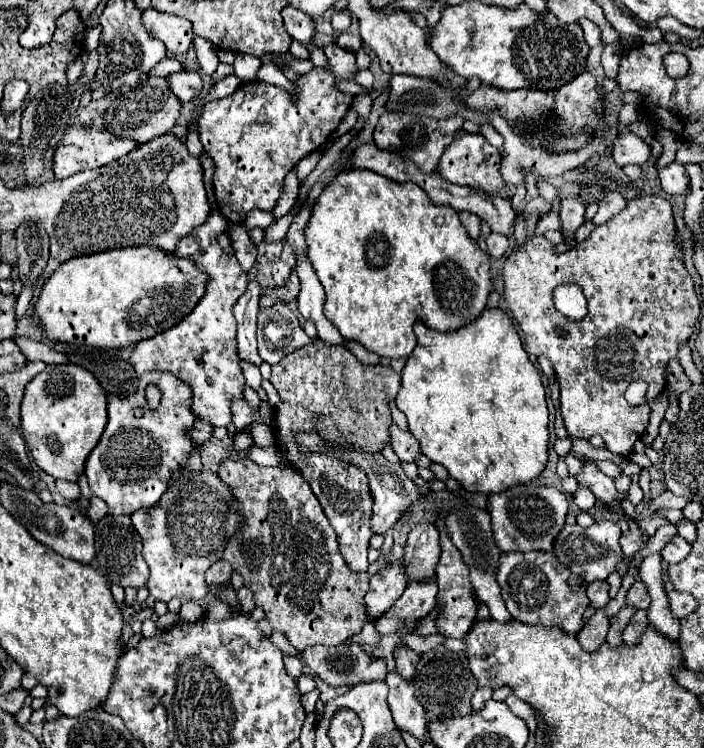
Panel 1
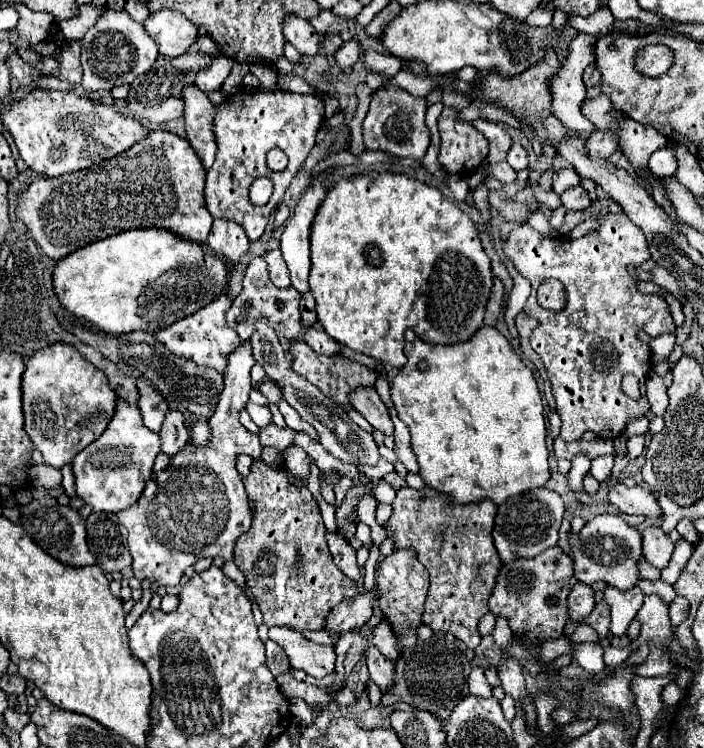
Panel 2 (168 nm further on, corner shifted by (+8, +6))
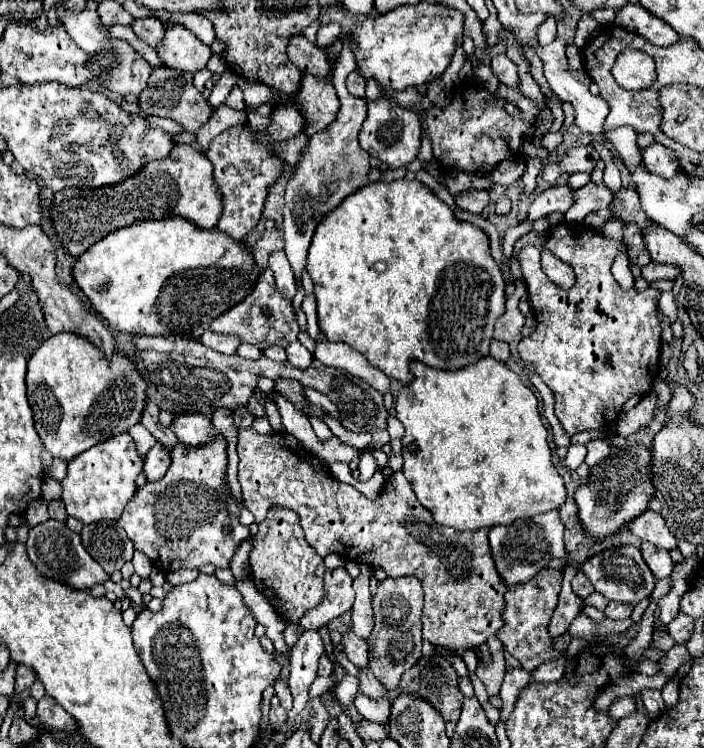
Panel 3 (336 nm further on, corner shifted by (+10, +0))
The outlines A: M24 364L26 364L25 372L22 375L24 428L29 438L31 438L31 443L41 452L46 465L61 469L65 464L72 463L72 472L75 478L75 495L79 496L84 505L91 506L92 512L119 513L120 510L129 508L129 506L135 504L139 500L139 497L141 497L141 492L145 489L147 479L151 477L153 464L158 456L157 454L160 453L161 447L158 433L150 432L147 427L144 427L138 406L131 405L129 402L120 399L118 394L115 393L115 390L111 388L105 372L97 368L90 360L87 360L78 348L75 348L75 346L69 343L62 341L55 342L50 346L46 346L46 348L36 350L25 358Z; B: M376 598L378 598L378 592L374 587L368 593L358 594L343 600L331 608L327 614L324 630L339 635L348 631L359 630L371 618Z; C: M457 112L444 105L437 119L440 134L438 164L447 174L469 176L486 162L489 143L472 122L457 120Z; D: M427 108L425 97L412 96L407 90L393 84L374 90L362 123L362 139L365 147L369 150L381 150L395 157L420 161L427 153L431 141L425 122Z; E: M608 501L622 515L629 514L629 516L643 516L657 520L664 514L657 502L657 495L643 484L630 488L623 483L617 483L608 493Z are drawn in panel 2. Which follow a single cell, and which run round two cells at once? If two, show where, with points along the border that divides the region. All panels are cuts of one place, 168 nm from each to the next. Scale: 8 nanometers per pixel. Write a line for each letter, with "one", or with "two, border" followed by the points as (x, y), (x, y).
A: two, border (120, 399), (104, 430), (85, 446), (73, 458), (72, 462)
B: one
C: one
D: one
E: one

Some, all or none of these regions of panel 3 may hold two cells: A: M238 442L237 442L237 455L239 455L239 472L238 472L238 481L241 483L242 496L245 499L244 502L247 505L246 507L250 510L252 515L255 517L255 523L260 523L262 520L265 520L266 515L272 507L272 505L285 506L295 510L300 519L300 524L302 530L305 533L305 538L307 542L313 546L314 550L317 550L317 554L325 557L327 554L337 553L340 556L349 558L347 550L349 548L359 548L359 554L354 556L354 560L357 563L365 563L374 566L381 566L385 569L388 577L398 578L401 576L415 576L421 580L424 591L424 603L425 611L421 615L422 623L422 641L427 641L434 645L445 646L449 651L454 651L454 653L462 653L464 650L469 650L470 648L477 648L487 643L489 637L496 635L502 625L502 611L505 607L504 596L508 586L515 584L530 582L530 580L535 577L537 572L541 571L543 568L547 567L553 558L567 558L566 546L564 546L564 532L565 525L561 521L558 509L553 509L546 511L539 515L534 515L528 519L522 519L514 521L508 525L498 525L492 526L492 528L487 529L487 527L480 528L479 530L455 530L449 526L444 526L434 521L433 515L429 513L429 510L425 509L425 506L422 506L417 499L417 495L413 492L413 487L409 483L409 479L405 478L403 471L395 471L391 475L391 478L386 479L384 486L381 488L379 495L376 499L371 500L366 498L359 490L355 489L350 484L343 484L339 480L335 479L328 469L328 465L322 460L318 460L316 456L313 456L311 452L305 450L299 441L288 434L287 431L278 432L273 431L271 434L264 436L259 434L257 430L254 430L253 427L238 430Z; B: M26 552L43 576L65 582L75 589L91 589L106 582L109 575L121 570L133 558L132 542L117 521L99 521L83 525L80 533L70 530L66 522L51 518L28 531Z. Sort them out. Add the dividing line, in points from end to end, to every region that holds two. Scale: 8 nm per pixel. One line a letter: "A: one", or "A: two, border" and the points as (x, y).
A: two, border (490, 529), (487, 532), (490, 553), (497, 573), (507, 586)
B: two, border (80, 533), (82, 546), (108, 575)

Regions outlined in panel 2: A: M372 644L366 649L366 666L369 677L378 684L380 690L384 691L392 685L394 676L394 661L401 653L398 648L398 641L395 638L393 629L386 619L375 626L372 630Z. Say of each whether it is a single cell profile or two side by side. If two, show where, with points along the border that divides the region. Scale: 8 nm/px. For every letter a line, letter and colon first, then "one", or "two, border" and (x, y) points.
A: two, border (371, 644), (388, 659), (394, 660)

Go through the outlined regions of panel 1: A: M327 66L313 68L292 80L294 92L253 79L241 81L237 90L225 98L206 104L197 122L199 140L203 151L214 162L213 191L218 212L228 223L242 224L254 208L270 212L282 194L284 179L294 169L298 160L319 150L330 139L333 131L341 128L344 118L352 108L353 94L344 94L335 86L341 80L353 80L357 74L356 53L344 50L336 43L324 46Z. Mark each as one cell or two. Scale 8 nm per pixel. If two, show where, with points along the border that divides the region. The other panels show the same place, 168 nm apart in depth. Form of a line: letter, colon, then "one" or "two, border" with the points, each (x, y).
A: one

